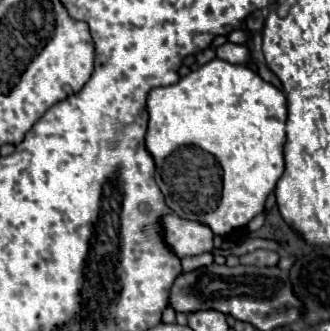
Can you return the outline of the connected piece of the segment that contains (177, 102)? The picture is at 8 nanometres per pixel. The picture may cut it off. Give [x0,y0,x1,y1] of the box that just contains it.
[146,59,288,235]

